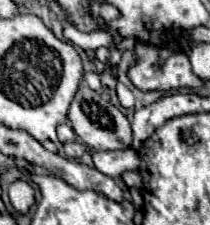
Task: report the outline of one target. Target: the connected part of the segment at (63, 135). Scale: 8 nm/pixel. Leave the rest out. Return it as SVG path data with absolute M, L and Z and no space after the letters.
M68 122L58 126L58 140L60 140L62 144L66 144L66 142L76 142L76 140L78 140L78 138L76 138L76 132L72 130L72 126L70 126Z

